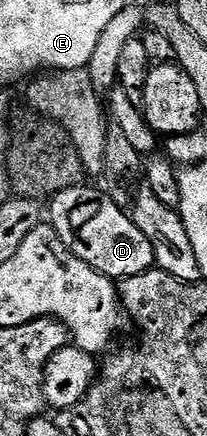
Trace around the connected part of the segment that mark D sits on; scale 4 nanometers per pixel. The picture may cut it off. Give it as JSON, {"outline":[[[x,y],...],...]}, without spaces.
{"outline":[[[78,186],[61,191],[49,202],[50,227],[59,234],[69,252],[87,262],[96,272],[110,278],[124,278],[143,274],[154,267],[153,246],[147,234],[139,230],[137,223],[126,209],[115,206],[111,198],[101,193],[100,187]]]}

